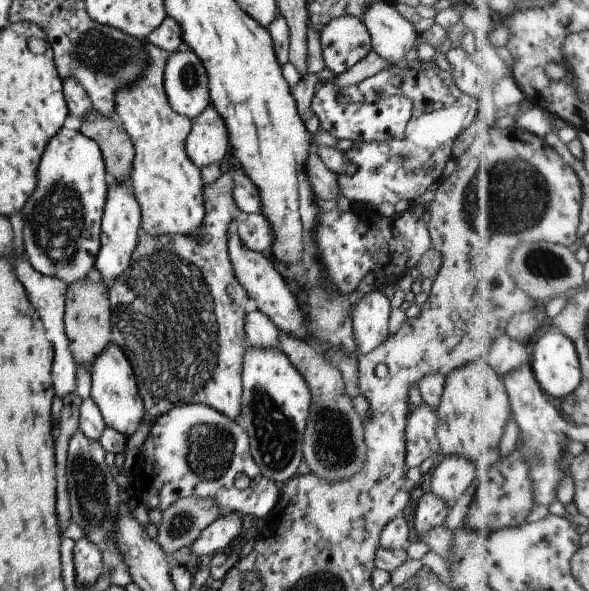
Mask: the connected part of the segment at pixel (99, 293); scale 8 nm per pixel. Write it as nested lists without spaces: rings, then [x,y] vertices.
[[[93,268],[83,280],[75,280],[66,286],[64,323],[69,350],[77,366],[91,370],[95,358],[112,342],[109,287]]]

